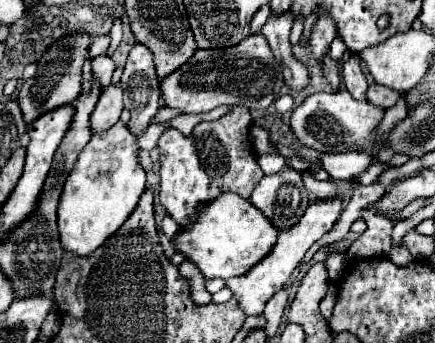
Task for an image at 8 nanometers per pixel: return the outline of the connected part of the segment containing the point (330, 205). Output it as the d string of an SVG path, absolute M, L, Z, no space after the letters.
M337 197L335 201L315 201L313 205L307 207L305 215L297 221L297 227L289 229L289 231L281 231L277 237L277 243L273 245L271 253L261 259L251 271L247 271L241 277L231 277L225 281L227 289L233 293L233 297L239 303L239 309L251 317L251 315L259 315L263 311L263 305L289 281L291 273L295 271L295 267L303 261L307 249L321 239L325 233L329 233L329 229L335 225L335 221L341 215L341 199Z

